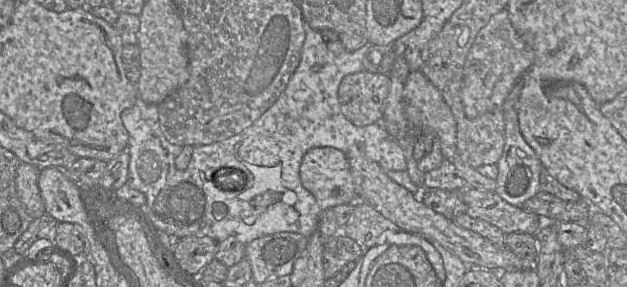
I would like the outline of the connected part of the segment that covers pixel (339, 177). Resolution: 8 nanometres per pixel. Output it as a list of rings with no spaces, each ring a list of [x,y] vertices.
[[[328,146],[309,149],[303,156],[299,174],[303,187],[315,197],[321,212],[358,201],[348,159],[339,149]]]

